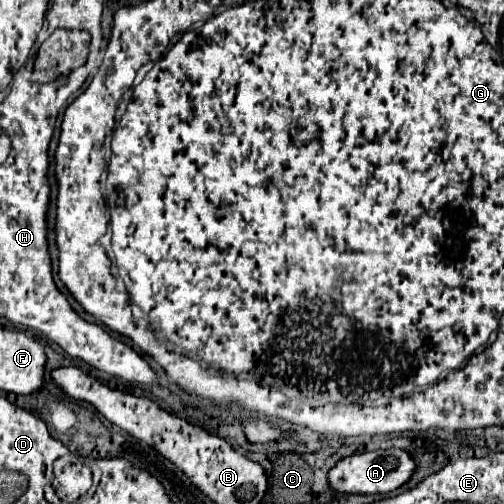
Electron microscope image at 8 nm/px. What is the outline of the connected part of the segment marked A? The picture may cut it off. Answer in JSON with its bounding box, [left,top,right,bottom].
[328,448,416,494]

